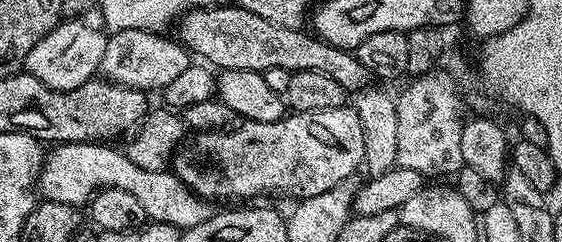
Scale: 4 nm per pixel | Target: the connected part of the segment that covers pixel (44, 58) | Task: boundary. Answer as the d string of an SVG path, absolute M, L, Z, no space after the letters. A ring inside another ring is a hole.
M81 17L69 18L47 32L25 58L24 70L56 91L70 91L94 78L101 70L103 49L107 49L107 35L100 26L92 27Z

